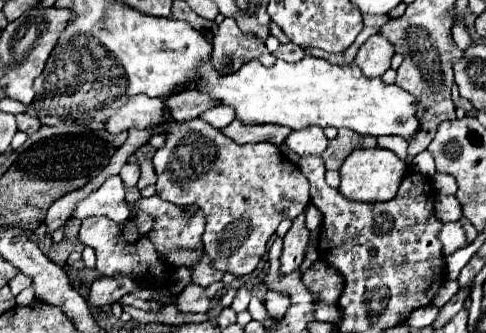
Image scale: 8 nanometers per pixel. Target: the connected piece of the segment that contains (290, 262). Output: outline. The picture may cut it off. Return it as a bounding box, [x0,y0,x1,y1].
[279,213,311,275]

